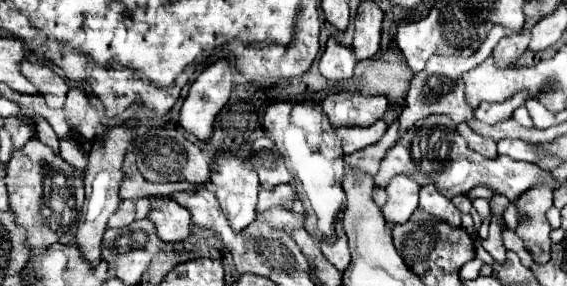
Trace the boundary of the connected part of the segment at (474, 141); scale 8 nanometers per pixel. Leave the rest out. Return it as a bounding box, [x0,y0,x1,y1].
[457,122,497,158]

